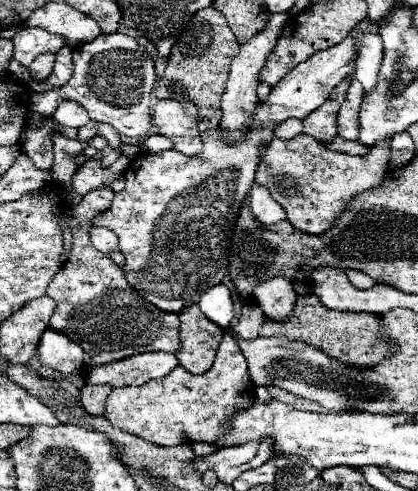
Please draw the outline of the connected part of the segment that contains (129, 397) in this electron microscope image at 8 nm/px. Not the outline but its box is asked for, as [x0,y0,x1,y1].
[105,329,255,445]

